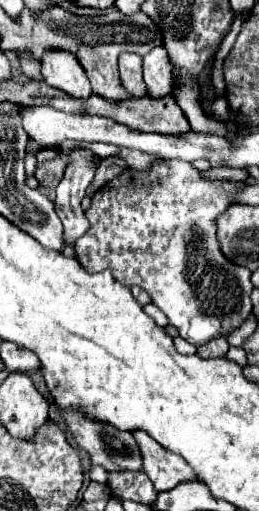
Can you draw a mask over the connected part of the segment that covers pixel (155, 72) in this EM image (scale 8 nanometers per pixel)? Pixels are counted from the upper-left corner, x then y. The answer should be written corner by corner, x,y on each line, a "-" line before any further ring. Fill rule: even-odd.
154,47
144,57
144,83
148,87
148,97
152,99
162,99
172,91
170,59
164,47

